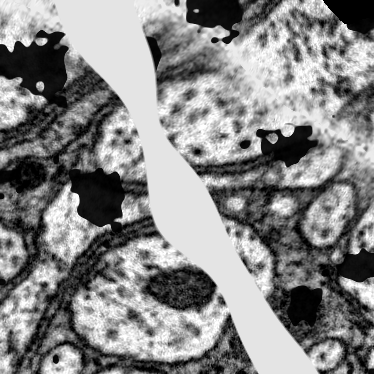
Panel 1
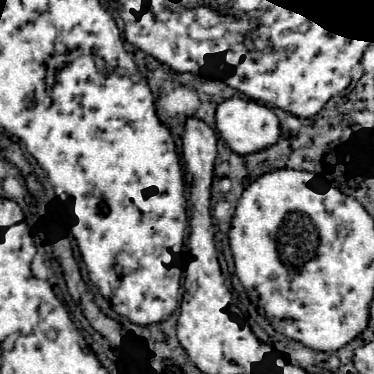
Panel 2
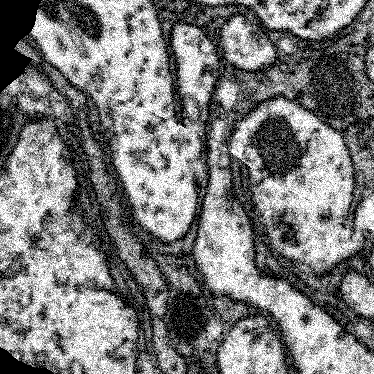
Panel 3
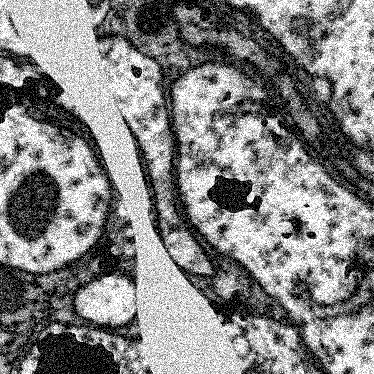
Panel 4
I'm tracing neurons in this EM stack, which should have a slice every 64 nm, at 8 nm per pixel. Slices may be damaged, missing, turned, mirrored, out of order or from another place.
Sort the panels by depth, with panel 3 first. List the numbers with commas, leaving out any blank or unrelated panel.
3, 1, 4, 2

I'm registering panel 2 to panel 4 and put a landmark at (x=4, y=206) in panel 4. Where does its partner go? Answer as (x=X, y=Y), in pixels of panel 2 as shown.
(x=321, y=239)

